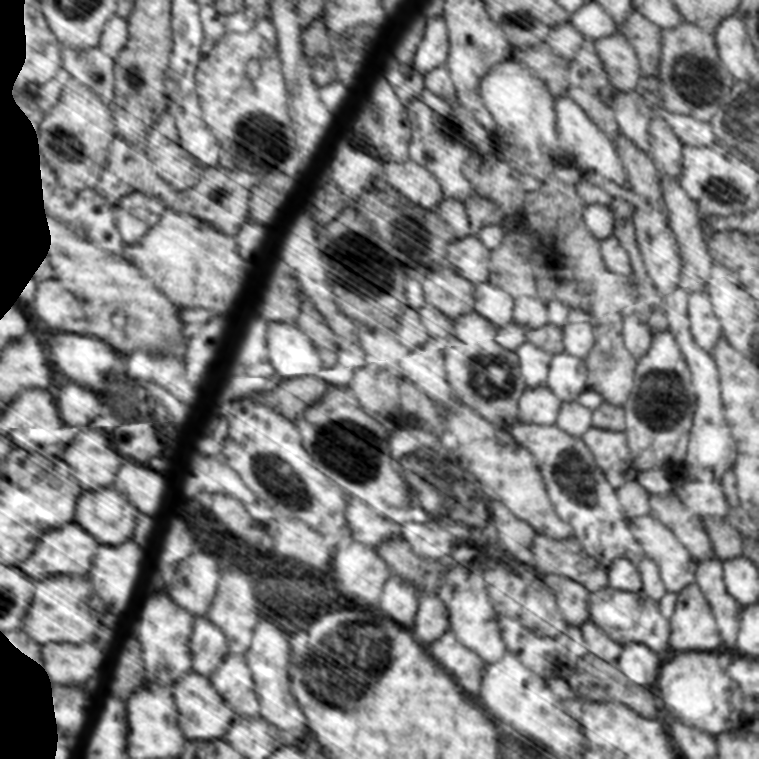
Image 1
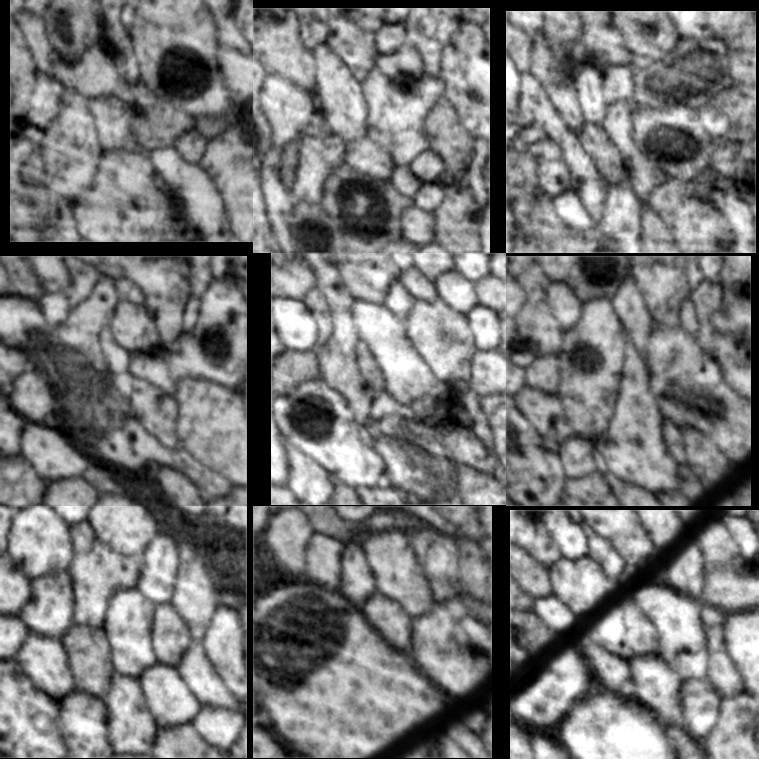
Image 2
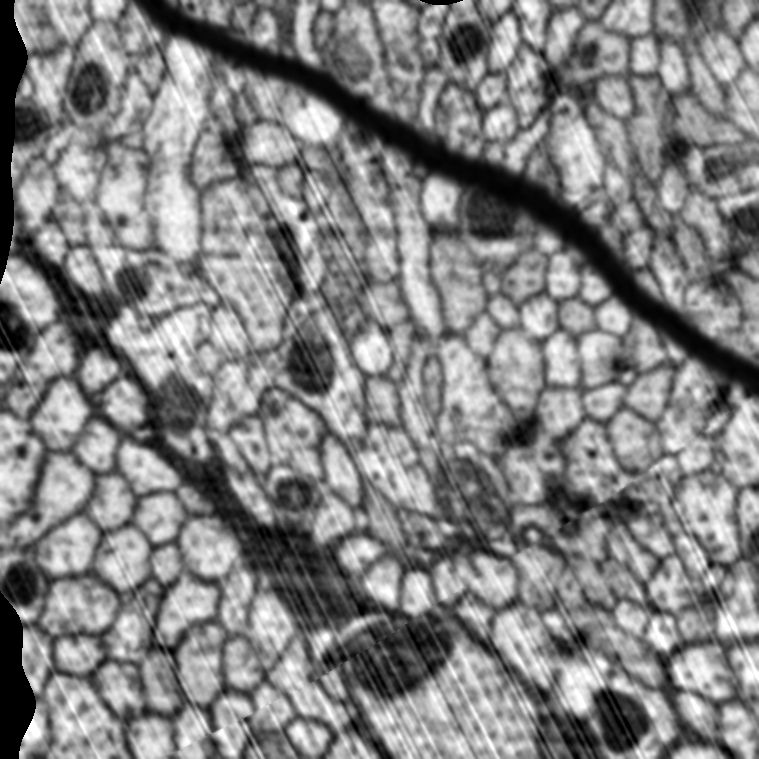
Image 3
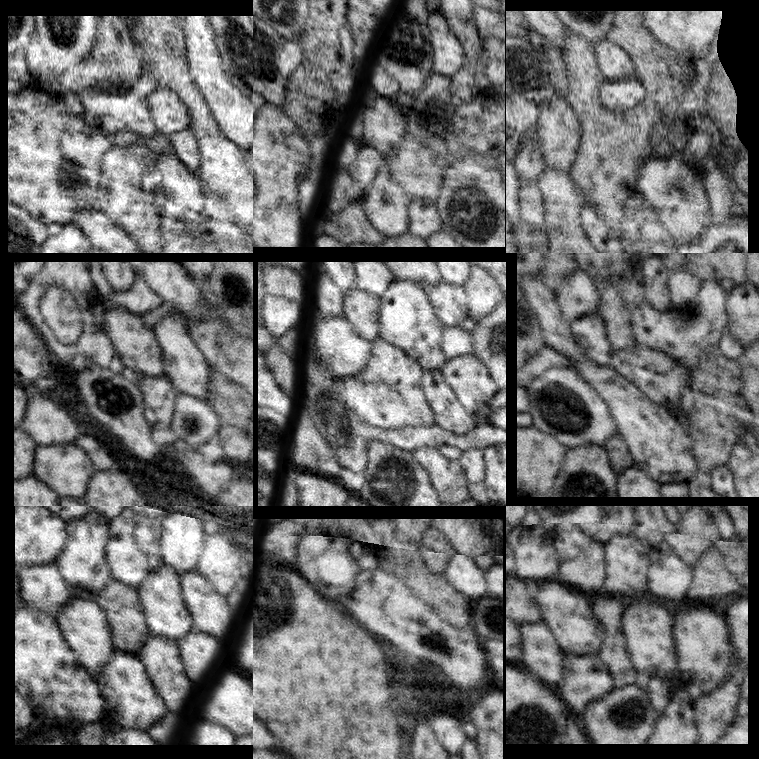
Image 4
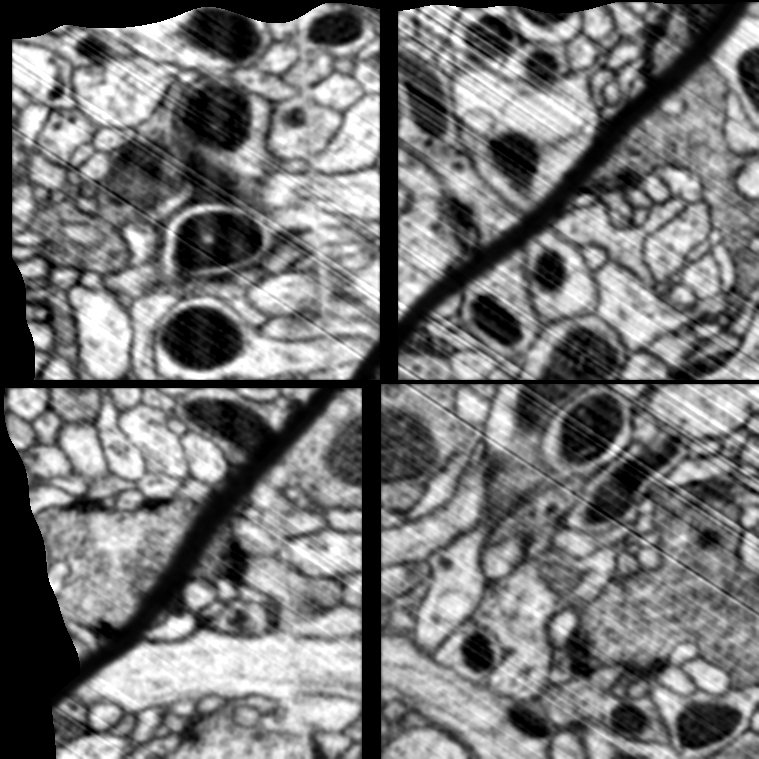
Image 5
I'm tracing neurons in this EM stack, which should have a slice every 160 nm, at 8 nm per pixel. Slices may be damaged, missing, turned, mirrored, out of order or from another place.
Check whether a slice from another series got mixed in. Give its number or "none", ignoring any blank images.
5

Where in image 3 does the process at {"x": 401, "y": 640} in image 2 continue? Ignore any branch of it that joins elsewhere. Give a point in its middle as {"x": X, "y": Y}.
{"x": 475, "y": 615}

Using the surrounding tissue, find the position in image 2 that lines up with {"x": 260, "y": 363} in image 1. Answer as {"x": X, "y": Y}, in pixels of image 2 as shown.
{"x": 242, "y": 336}

